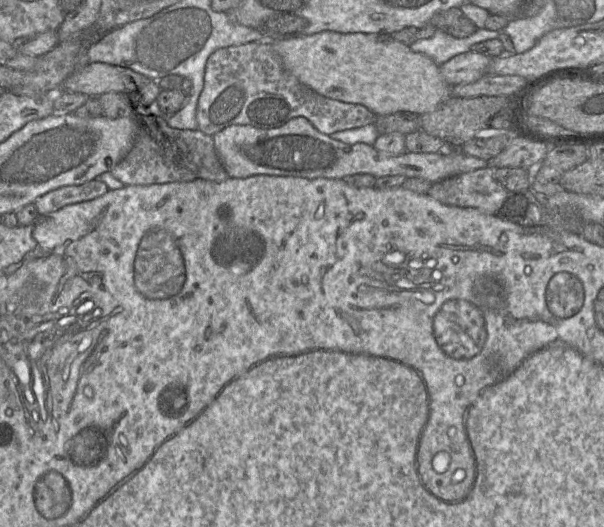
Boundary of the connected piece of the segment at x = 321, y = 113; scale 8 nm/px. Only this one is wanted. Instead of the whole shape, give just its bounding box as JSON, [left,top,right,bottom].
[196,42,377,136]

